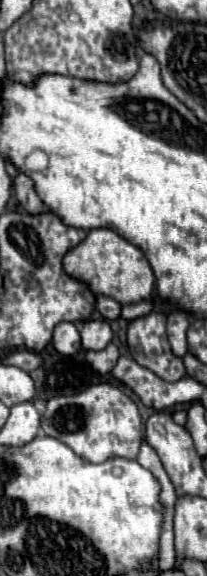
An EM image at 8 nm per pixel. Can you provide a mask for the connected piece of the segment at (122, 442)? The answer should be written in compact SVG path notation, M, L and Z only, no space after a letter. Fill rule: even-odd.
M98 383L76 395L52 397L42 413L42 431L48 437L60 439L76 455L92 463L102 463L110 457L136 459L142 443L142 417L136 403L118 387Z

